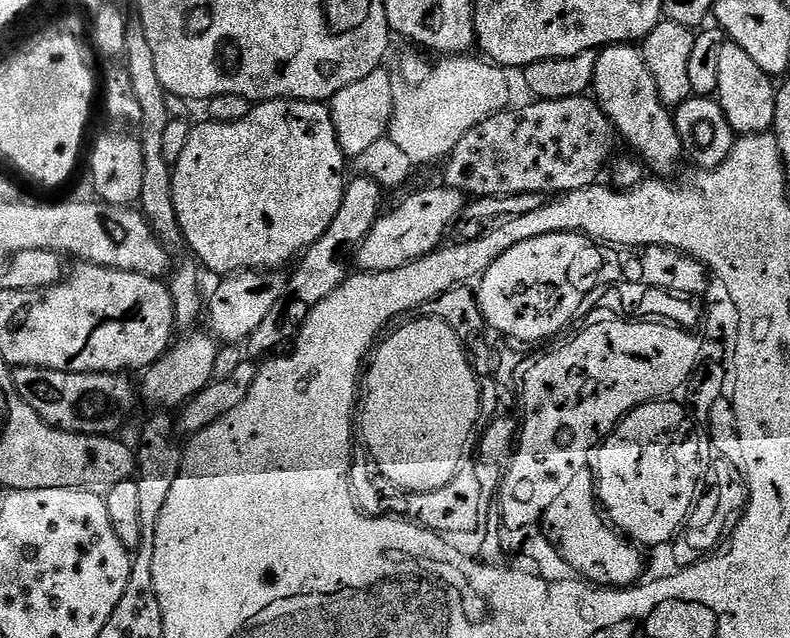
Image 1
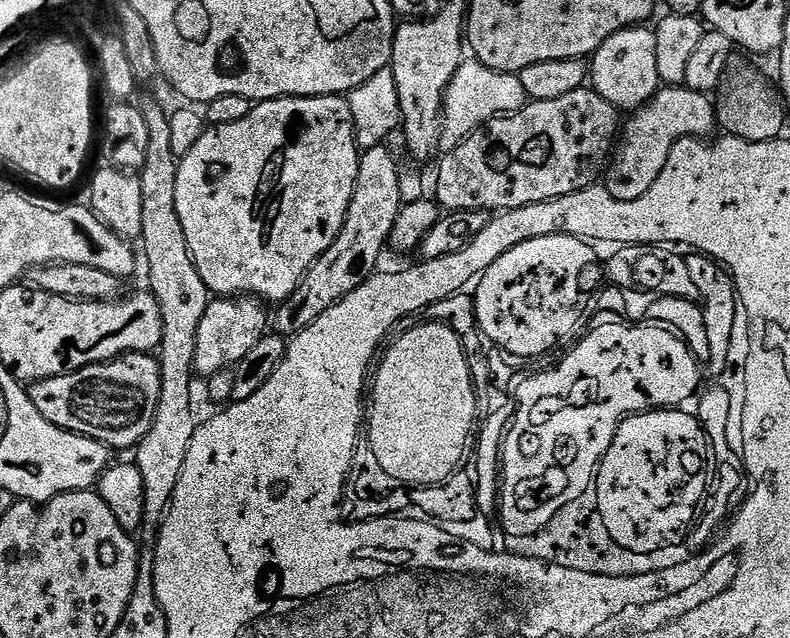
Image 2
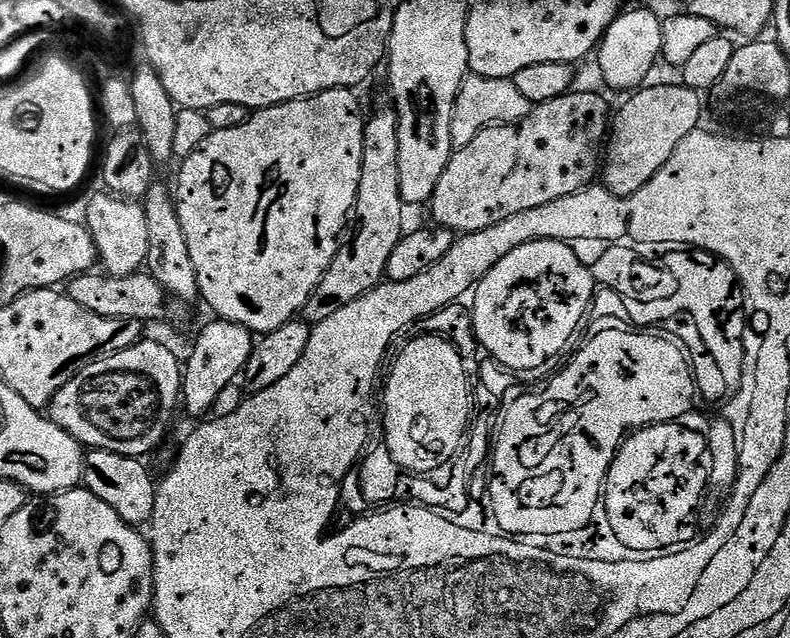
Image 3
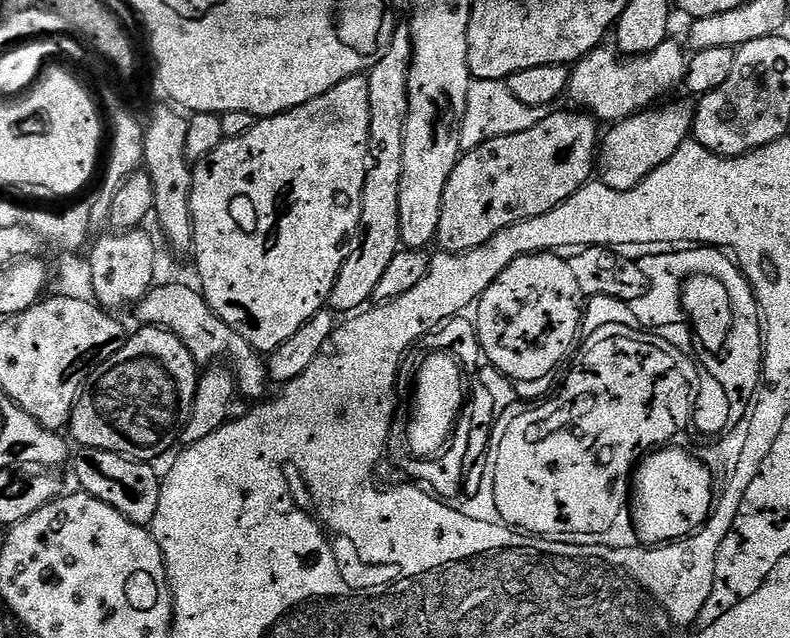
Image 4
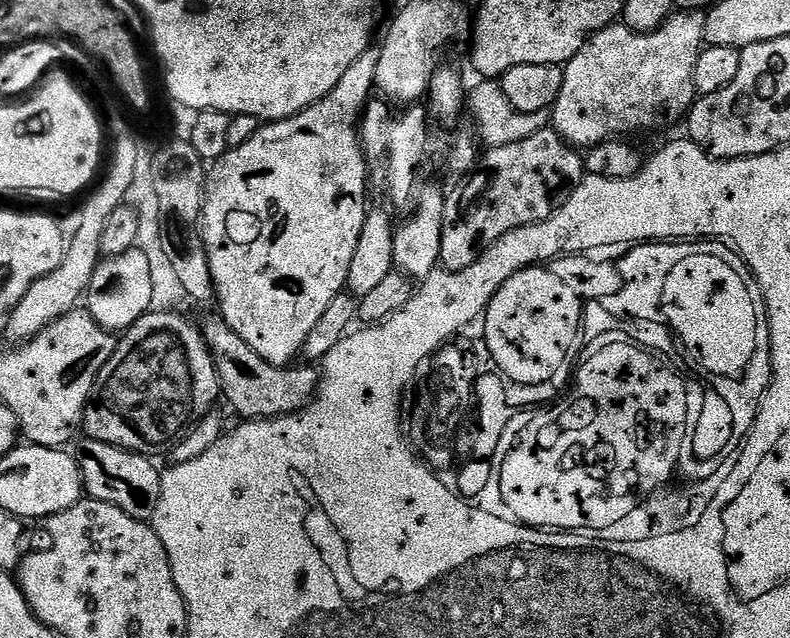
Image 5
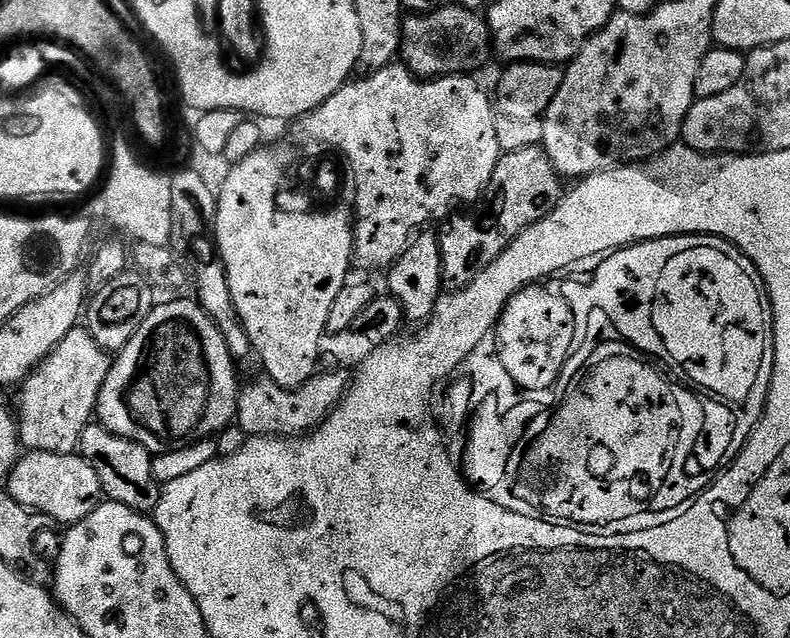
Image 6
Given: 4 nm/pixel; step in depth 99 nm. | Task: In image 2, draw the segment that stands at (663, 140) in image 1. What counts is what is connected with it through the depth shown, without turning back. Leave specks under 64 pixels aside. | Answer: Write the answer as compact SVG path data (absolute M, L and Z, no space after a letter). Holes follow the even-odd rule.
M637 26L618 30L618 34L610 34L610 38L606 38L606 42L602 42L600 49L592 53L590 57L590 87L592 91L598 93L602 98L606 98L606 102L610 102L624 114L631 113L648 103L662 87L658 74L655 31L648 26Z

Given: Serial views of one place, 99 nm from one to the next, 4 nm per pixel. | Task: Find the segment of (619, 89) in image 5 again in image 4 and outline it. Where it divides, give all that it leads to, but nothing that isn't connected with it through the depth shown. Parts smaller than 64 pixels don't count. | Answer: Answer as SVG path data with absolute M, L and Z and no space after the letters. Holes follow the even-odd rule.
M675 39L665 40L662 46L658 46L652 52L647 52L644 56L630 56L621 54L615 47L601 46L589 52L581 60L577 60L571 69L568 78L567 95L572 96L572 100L577 109L591 114L597 121L612 120L608 122L619 122L633 116L636 112L643 112L651 109L657 102L663 101L667 92L678 89L684 83L684 76L688 72L689 57L684 56L685 45L675 44Z

